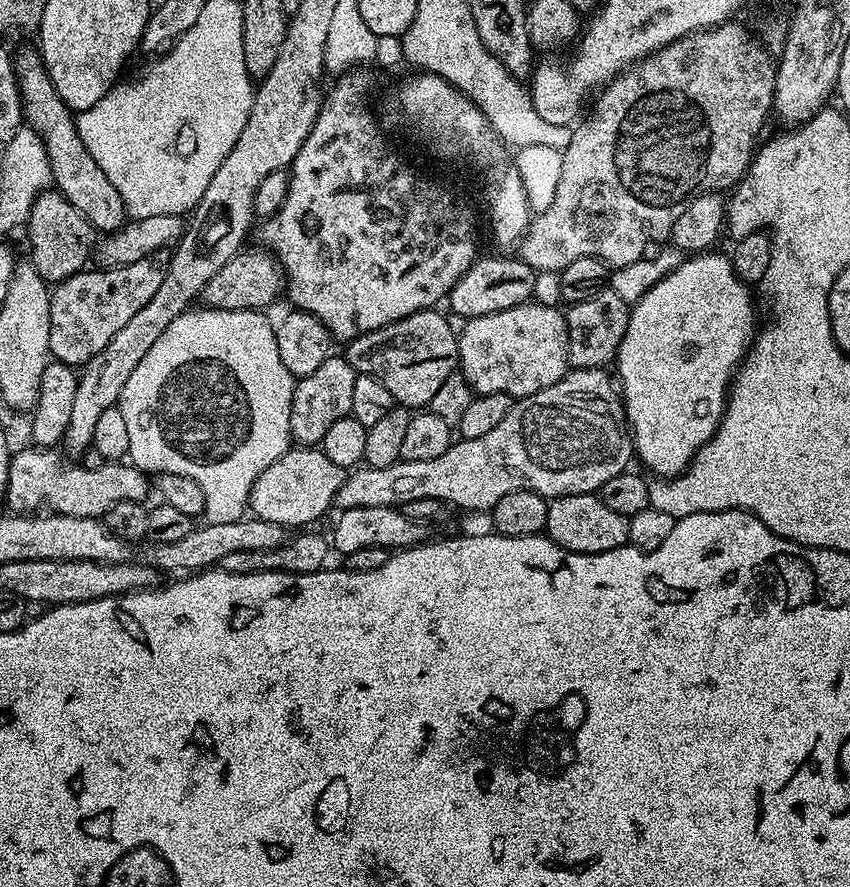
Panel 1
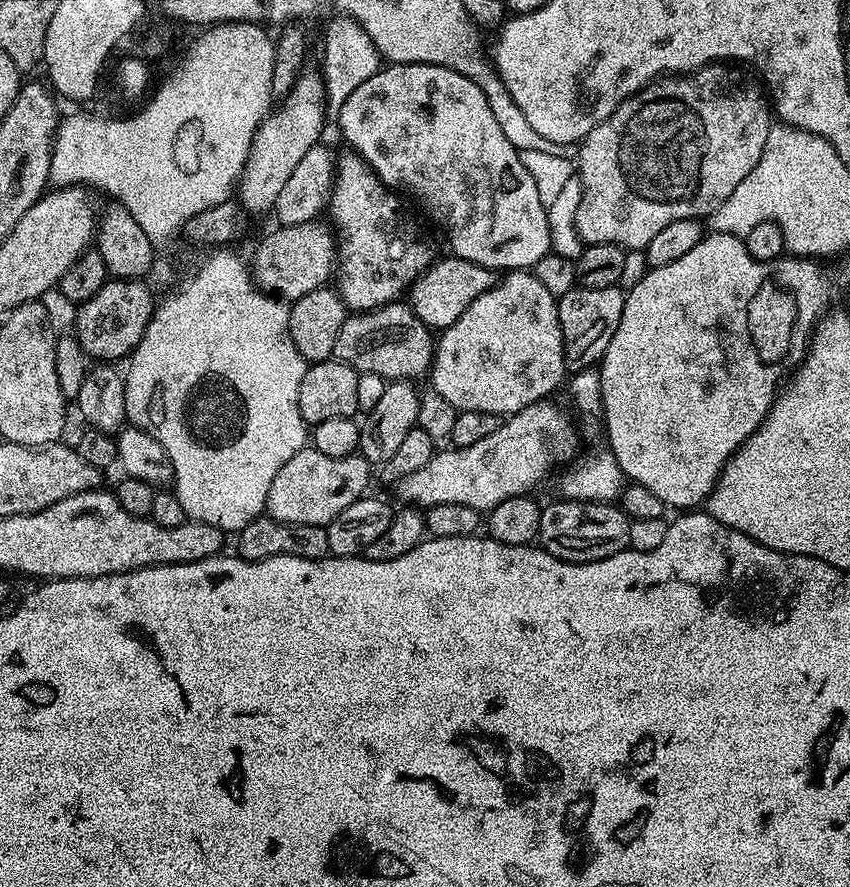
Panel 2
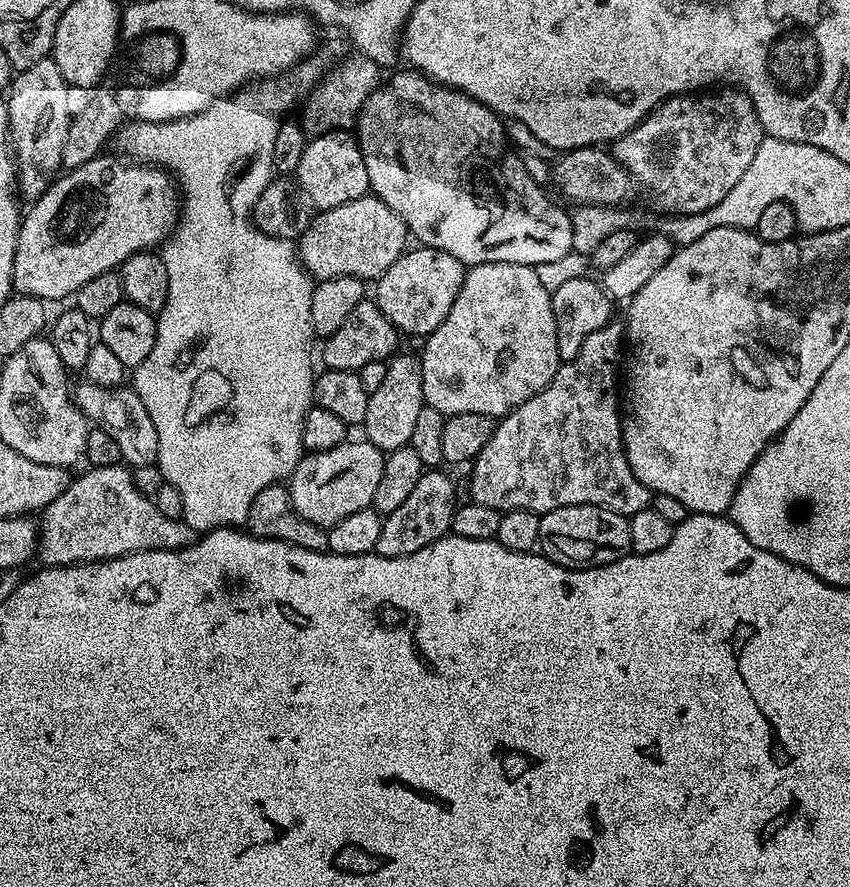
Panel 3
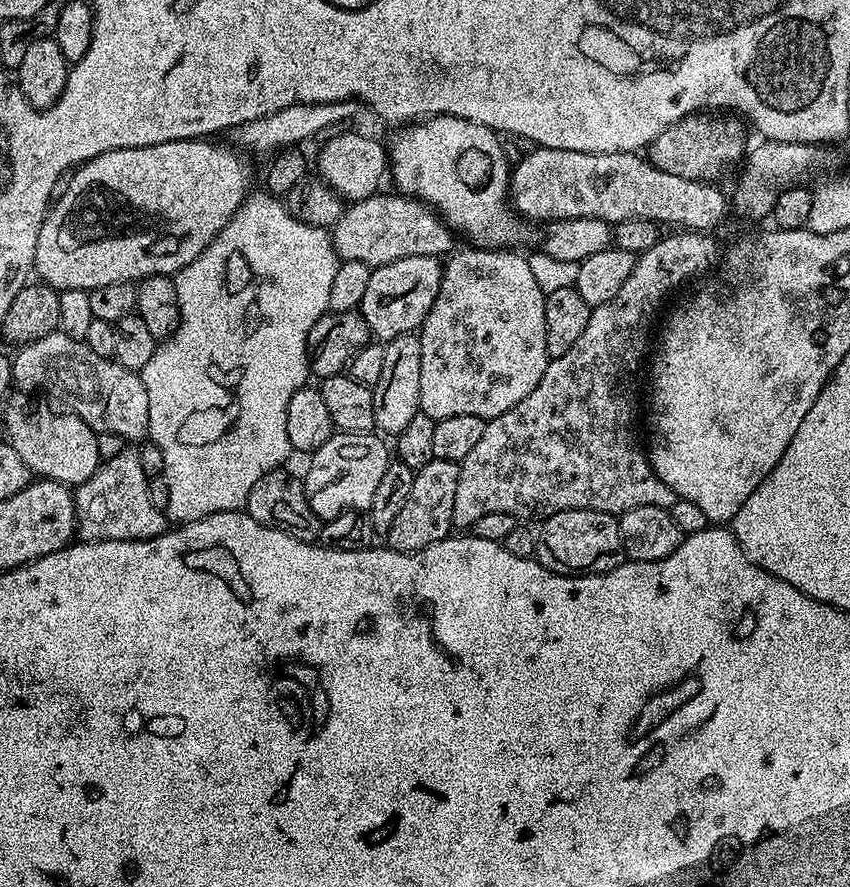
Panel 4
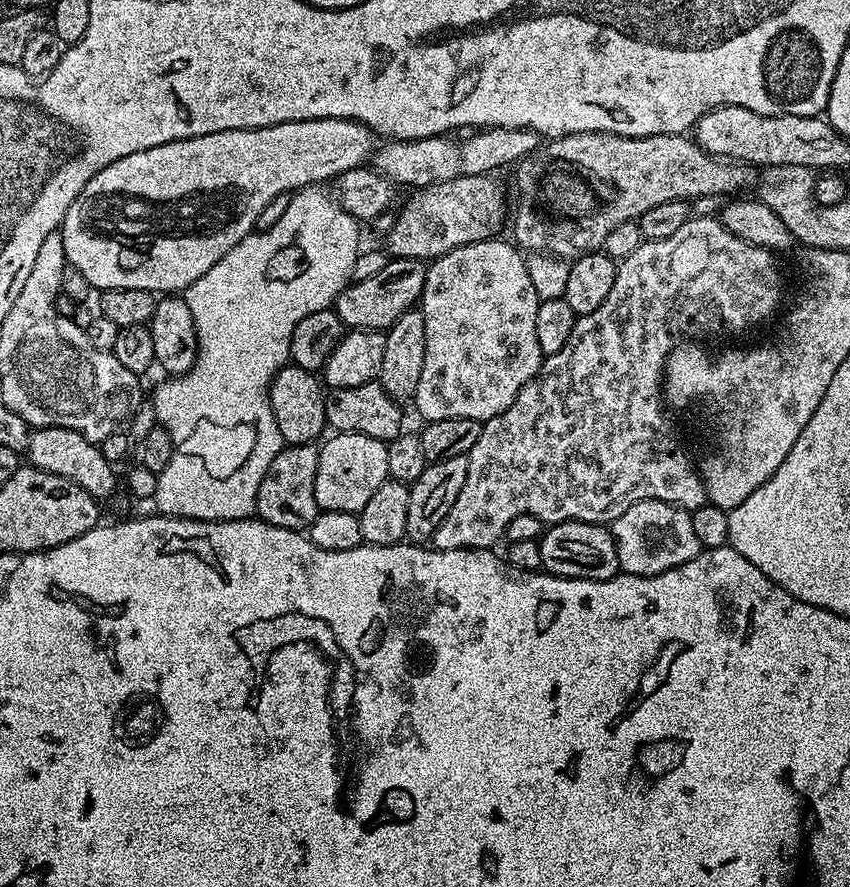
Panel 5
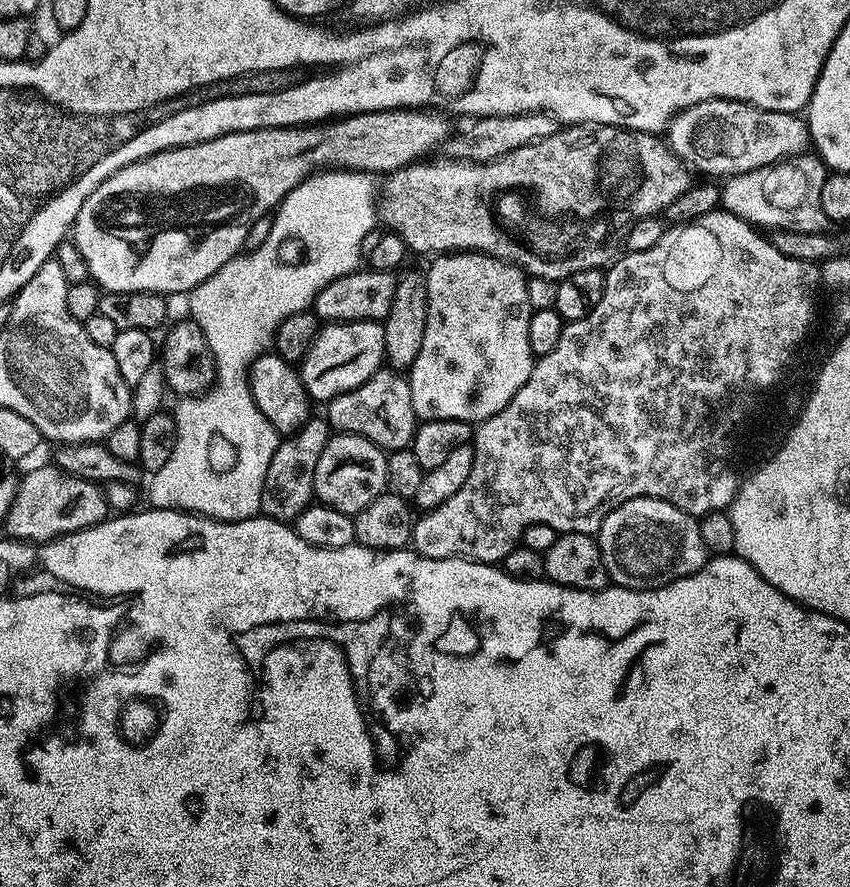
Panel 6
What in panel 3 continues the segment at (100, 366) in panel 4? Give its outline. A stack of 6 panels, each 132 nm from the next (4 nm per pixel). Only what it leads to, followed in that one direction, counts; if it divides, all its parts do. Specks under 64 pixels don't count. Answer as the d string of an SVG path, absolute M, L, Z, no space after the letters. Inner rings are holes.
M81 382L75 385L74 399L80 413L87 416L93 425L102 427L106 434L118 441L120 459L125 465L137 468L156 463L158 458L158 430L154 430L154 422L150 422L150 413L142 406L142 398L130 386L107 388Z

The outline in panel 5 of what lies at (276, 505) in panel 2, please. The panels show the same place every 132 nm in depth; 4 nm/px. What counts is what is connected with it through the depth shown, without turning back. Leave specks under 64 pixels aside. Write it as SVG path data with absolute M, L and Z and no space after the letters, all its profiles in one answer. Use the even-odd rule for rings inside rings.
M338 432L329 435L319 445L319 449L318 474L314 482L318 506L326 512L342 510L359 514L366 502L370 502L374 490L378 490L378 486L382 486L382 482L389 479L386 466L387 443L378 438L366 438L366 434Z

